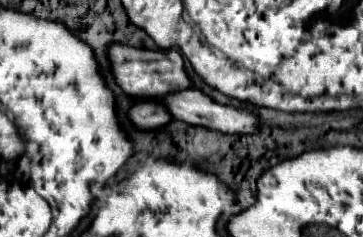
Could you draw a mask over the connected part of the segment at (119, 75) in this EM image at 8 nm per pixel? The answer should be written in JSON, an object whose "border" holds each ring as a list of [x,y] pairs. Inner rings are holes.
{"border":[[[112,44],[110,62],[116,84],[136,98],[160,98],[178,90],[192,88],[192,78],[186,74],[184,60],[176,50],[142,50],[124,44]]]}

